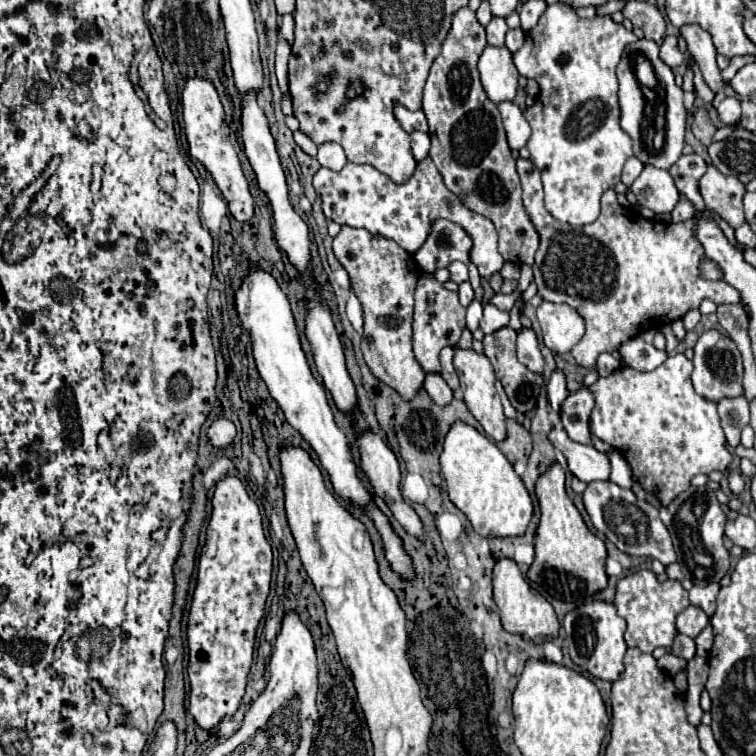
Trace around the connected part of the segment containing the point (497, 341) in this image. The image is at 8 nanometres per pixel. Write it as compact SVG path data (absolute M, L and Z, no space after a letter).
M506 326L492 334L485 335L483 343L484 354L489 358L491 363L494 366L494 369L497 370L496 376L502 381L502 387L512 403L512 407L518 411L518 413L528 413L536 407L536 401L538 401L538 395L540 395L540 385L536 383L536 375L518 361L516 356L516 340L517 333Z

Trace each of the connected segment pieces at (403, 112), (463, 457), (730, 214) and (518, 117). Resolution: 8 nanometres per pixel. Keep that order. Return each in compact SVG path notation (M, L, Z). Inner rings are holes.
M396 105L394 109L396 119L400 121L400 125L410 133L410 131L428 131L428 121L424 117L422 111L408 111L402 105Z
M456 421L446 435L440 455L442 477L450 501L468 517L472 529L482 537L520 537L526 533L534 515L532 499L516 475L512 463L486 435L474 427Z
M708 165L708 171L700 179L700 193L704 197L706 207L720 215L730 227L736 229L744 223L744 185L738 177L722 175L714 165Z
M502 101L498 105L502 113L502 123L508 135L508 145L510 149L520 149L526 145L530 137L530 125L524 119L524 111L514 103L514 101Z

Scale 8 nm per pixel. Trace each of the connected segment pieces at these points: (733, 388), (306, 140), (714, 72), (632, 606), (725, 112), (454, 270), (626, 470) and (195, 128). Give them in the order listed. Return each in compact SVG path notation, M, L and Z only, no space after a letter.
M716 329L704 331L694 347L692 363L694 363L692 383L702 397L710 401L720 401L722 397L736 397L744 393L742 391L742 373L744 373L742 355L736 349L736 343L728 335L722 335Z
M296 131L296 133L294 133L294 141L296 141L296 143L298 143L298 147L300 147L304 153L308 153L310 157L314 157L314 155L316 155L316 151L318 151L316 143L314 143L310 137L306 137L304 133Z
M682 25L680 37L684 37L688 45L688 53L694 57L696 65L700 67L704 81L714 93L720 93L724 89L720 79L720 69L716 65L716 47L712 45L712 37L700 29L700 25Z
M640 569L618 581L614 605L618 609L618 615L624 617L628 623L628 629L624 633L626 645L638 647L644 653L652 653L656 647L670 649L676 635L674 619L690 605L690 601L686 601L686 589L680 585L680 581L666 579L664 583L658 583L652 571Z
M724 97L716 105L716 115L718 115L722 125L734 127L740 121L740 101L738 101L738 97Z
M452 261L452 265L448 265L446 269L448 269L448 273L450 273L450 279L456 281L456 283L462 283L462 281L468 279L468 269L466 269L466 265L460 263L460 261Z
M610 449L610 451L606 451L606 457L608 457L610 469L612 469L610 479L612 479L616 485L620 485L620 487L628 487L628 489L630 489L630 487L634 485L634 481L632 481L630 465L626 463L624 455L622 455L620 451L616 451L616 449Z
M200 77L188 79L184 85L184 93L182 93L182 105L184 105L184 131L186 131L190 155L196 157L210 171L218 189L226 197L234 219L248 221L254 215L254 203L252 203L252 195L248 191L248 183L242 173L238 155L236 155L230 135L226 131L224 109L222 109L216 87L208 79L200 79Z

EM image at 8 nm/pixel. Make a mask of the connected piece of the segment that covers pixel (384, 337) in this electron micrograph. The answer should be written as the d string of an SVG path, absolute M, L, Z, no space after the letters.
M344 225L340 229L340 233L334 237L332 247L334 247L336 259L348 271L352 289L364 309L362 353L364 353L366 365L370 367L370 371L376 379L380 379L382 383L386 383L388 387L398 391L398 395L404 397L406 401L410 401L424 387L424 375L426 375L412 353L412 305L414 305L414 289L416 289L416 283L420 277L420 269L416 269L412 255L408 251L400 249L400 245L396 245L392 239L376 237L376 235L368 233L366 229L356 229L356 227Z

